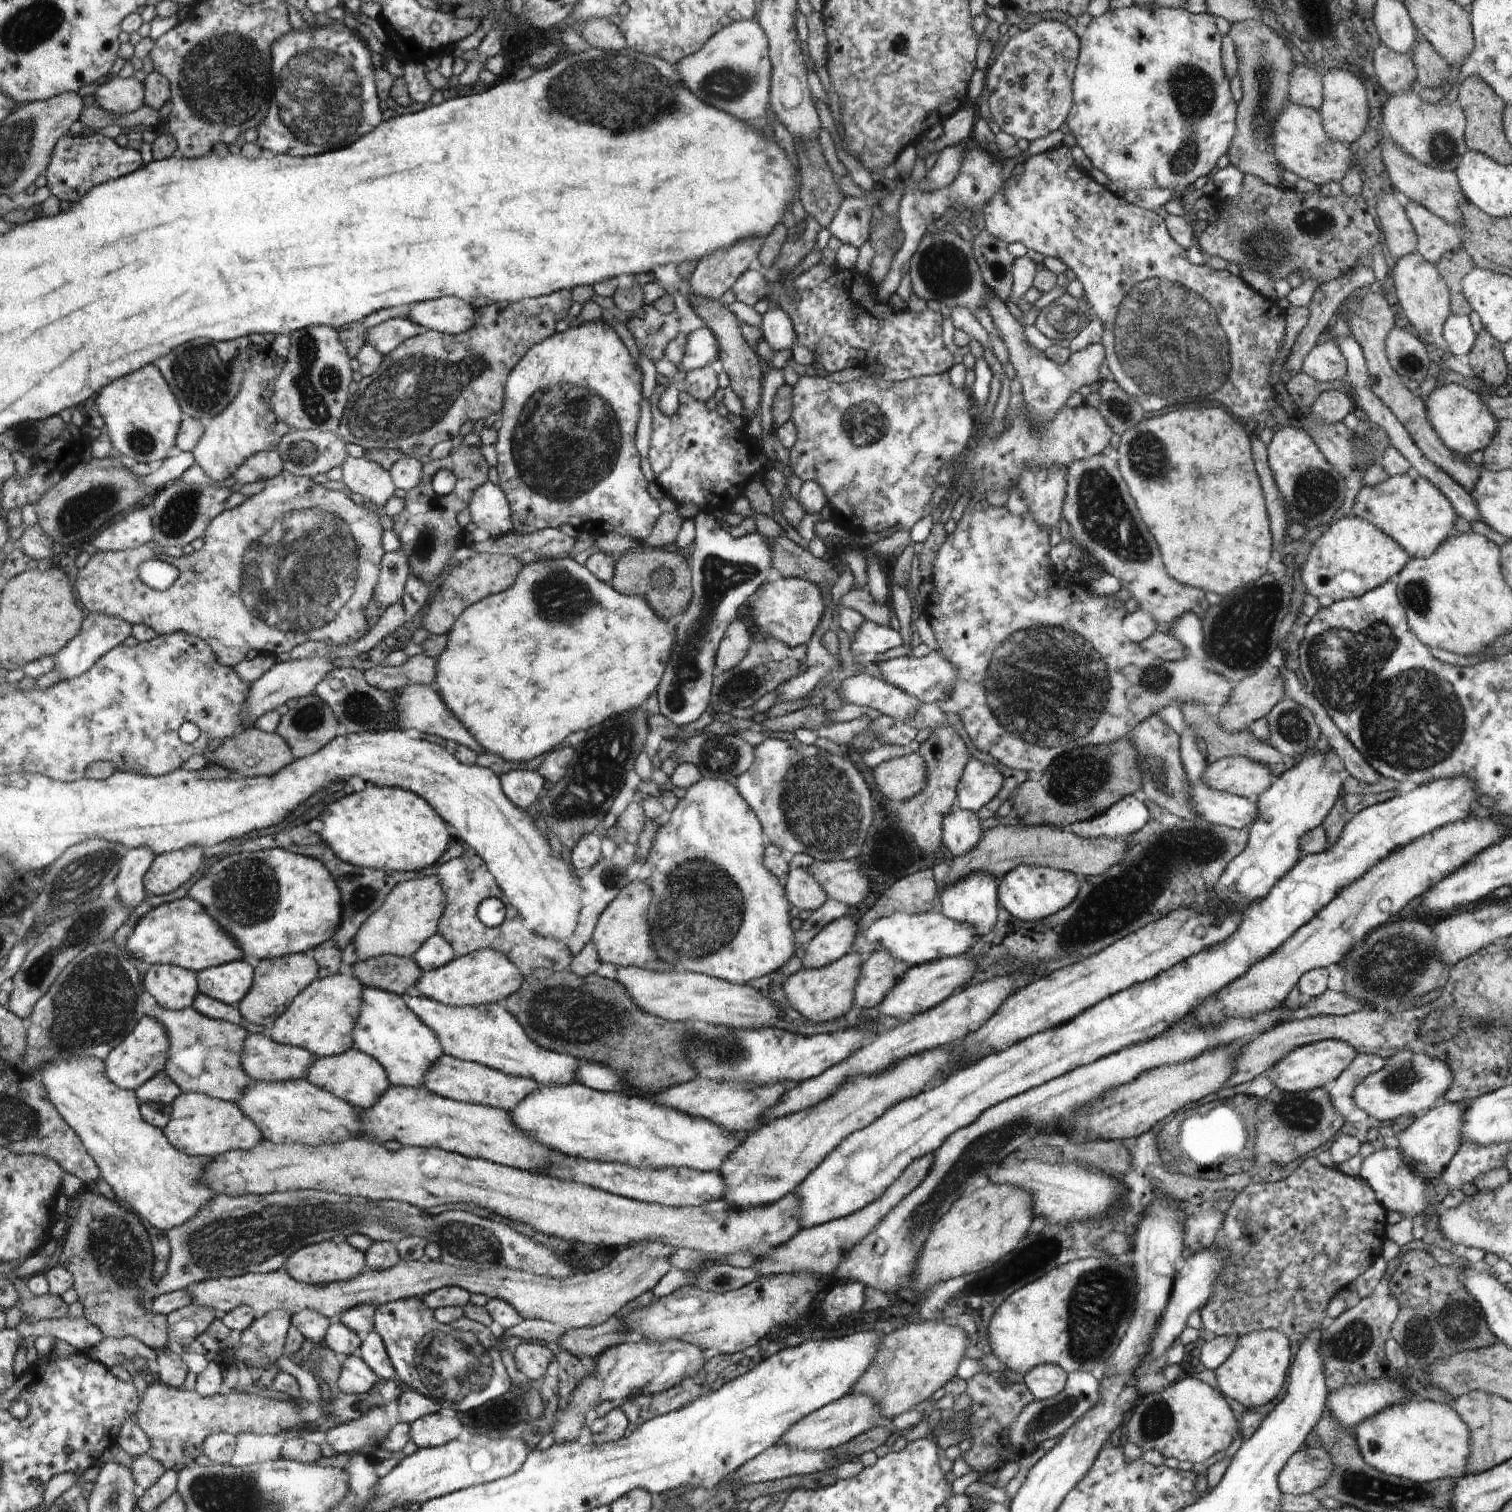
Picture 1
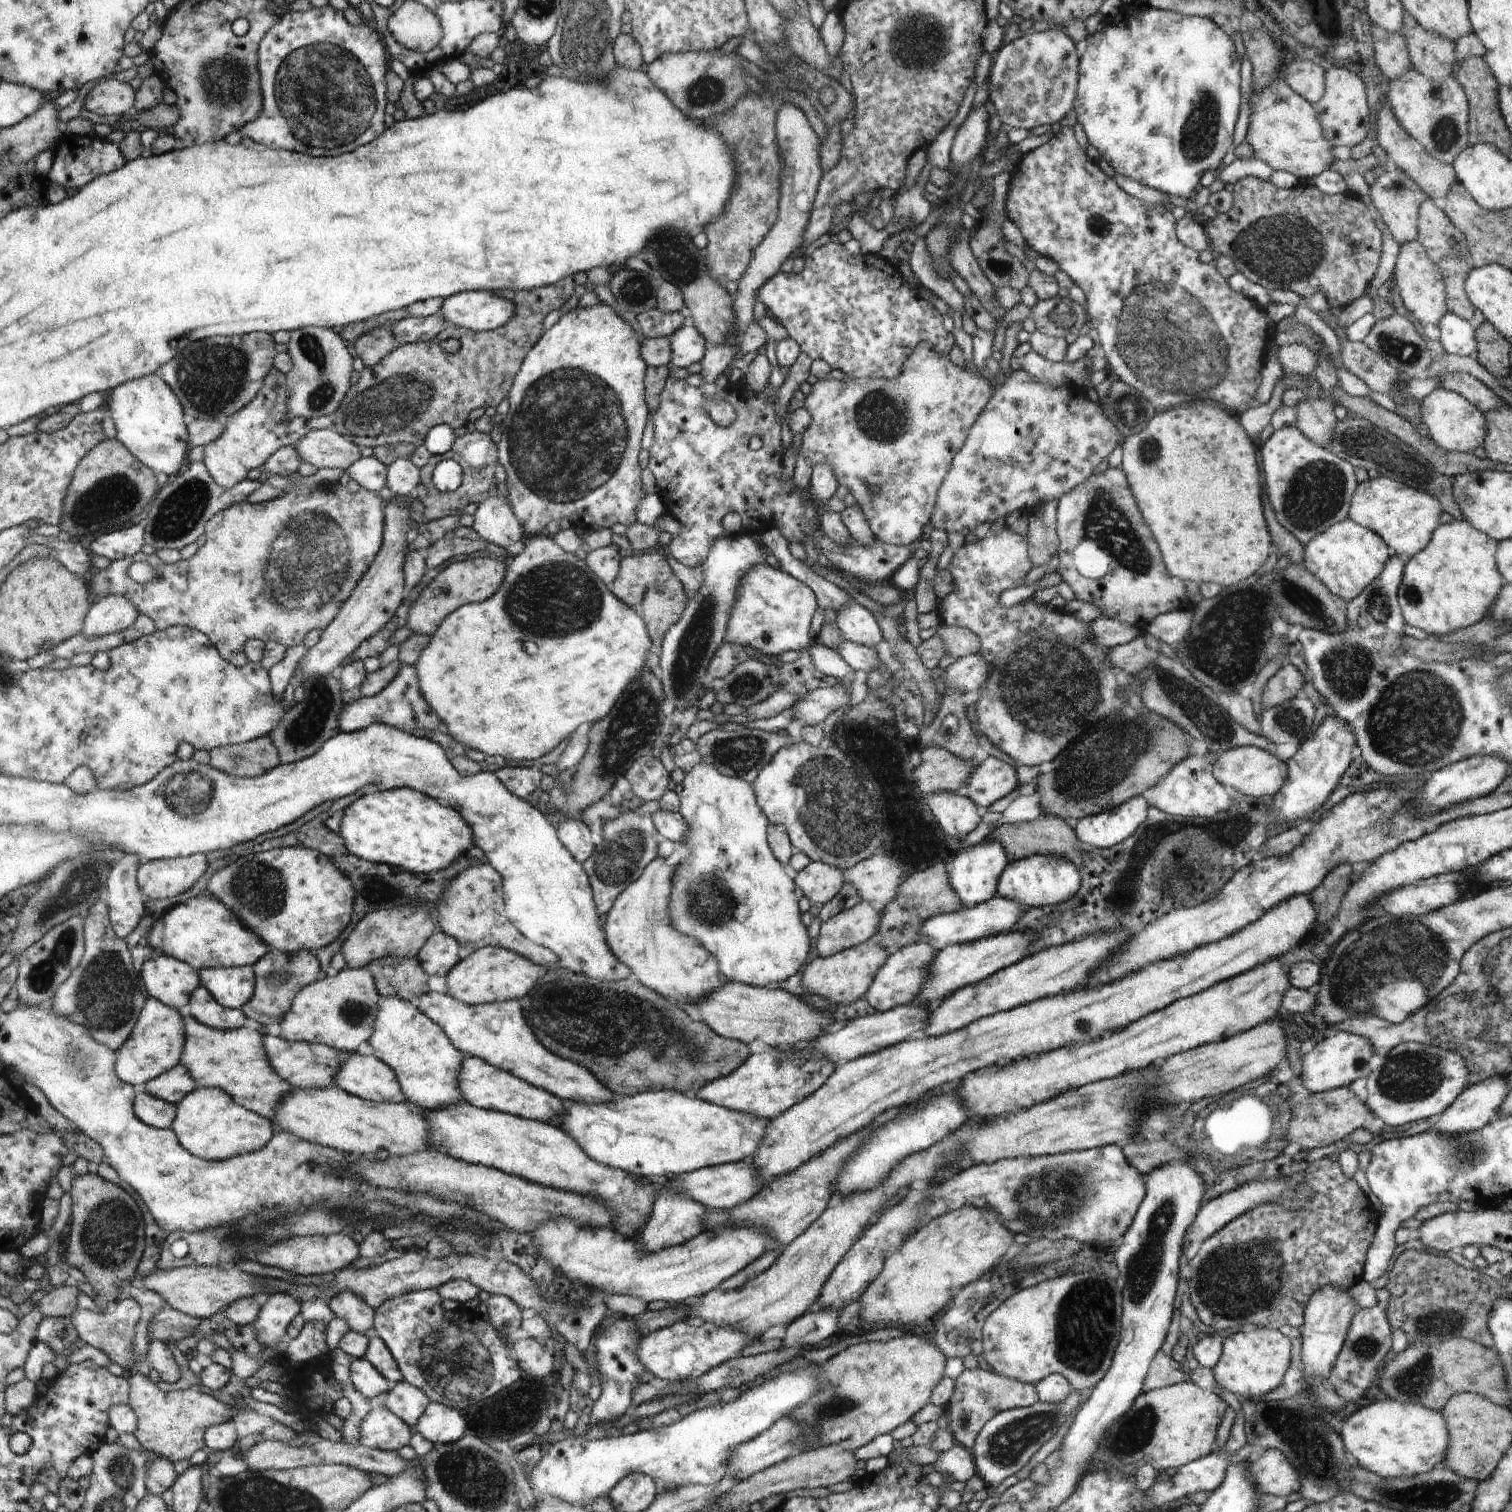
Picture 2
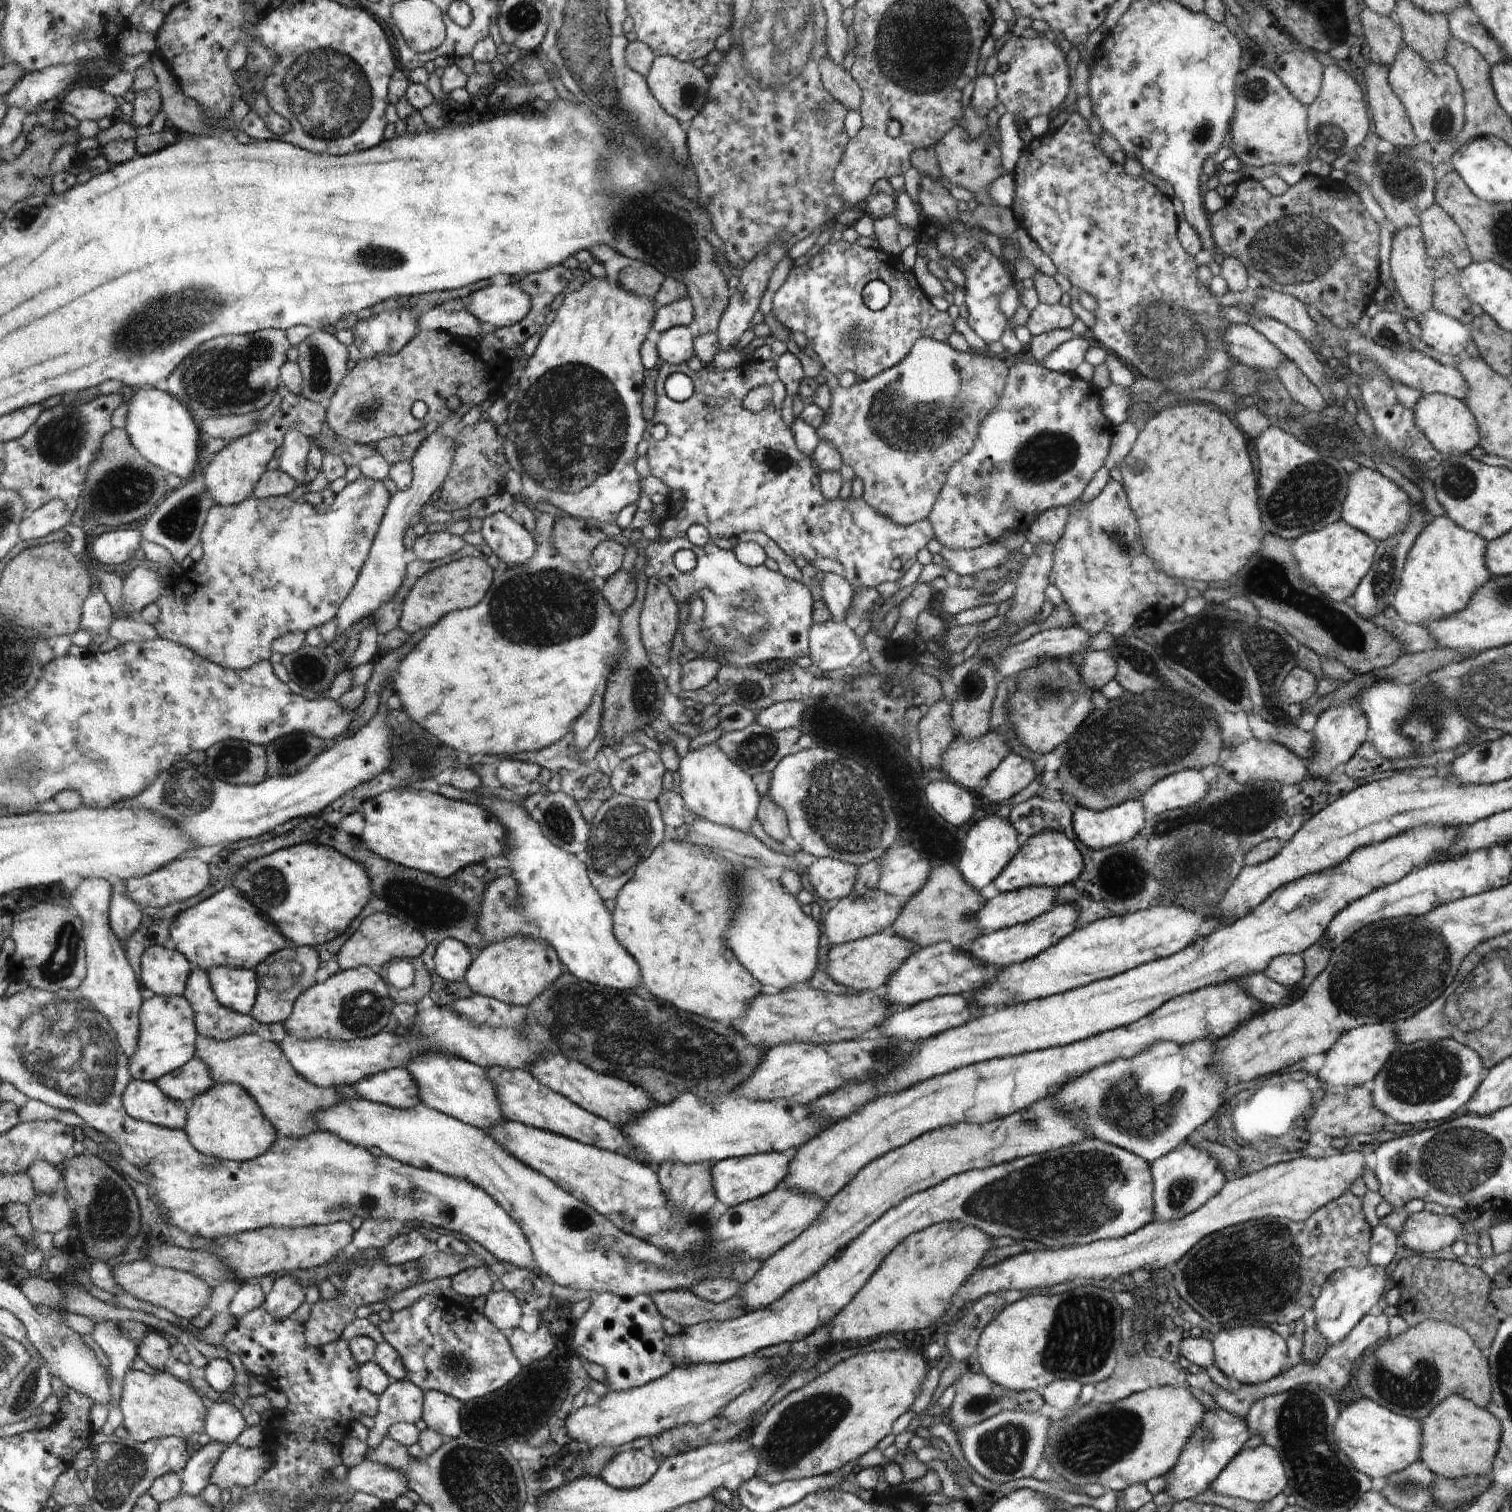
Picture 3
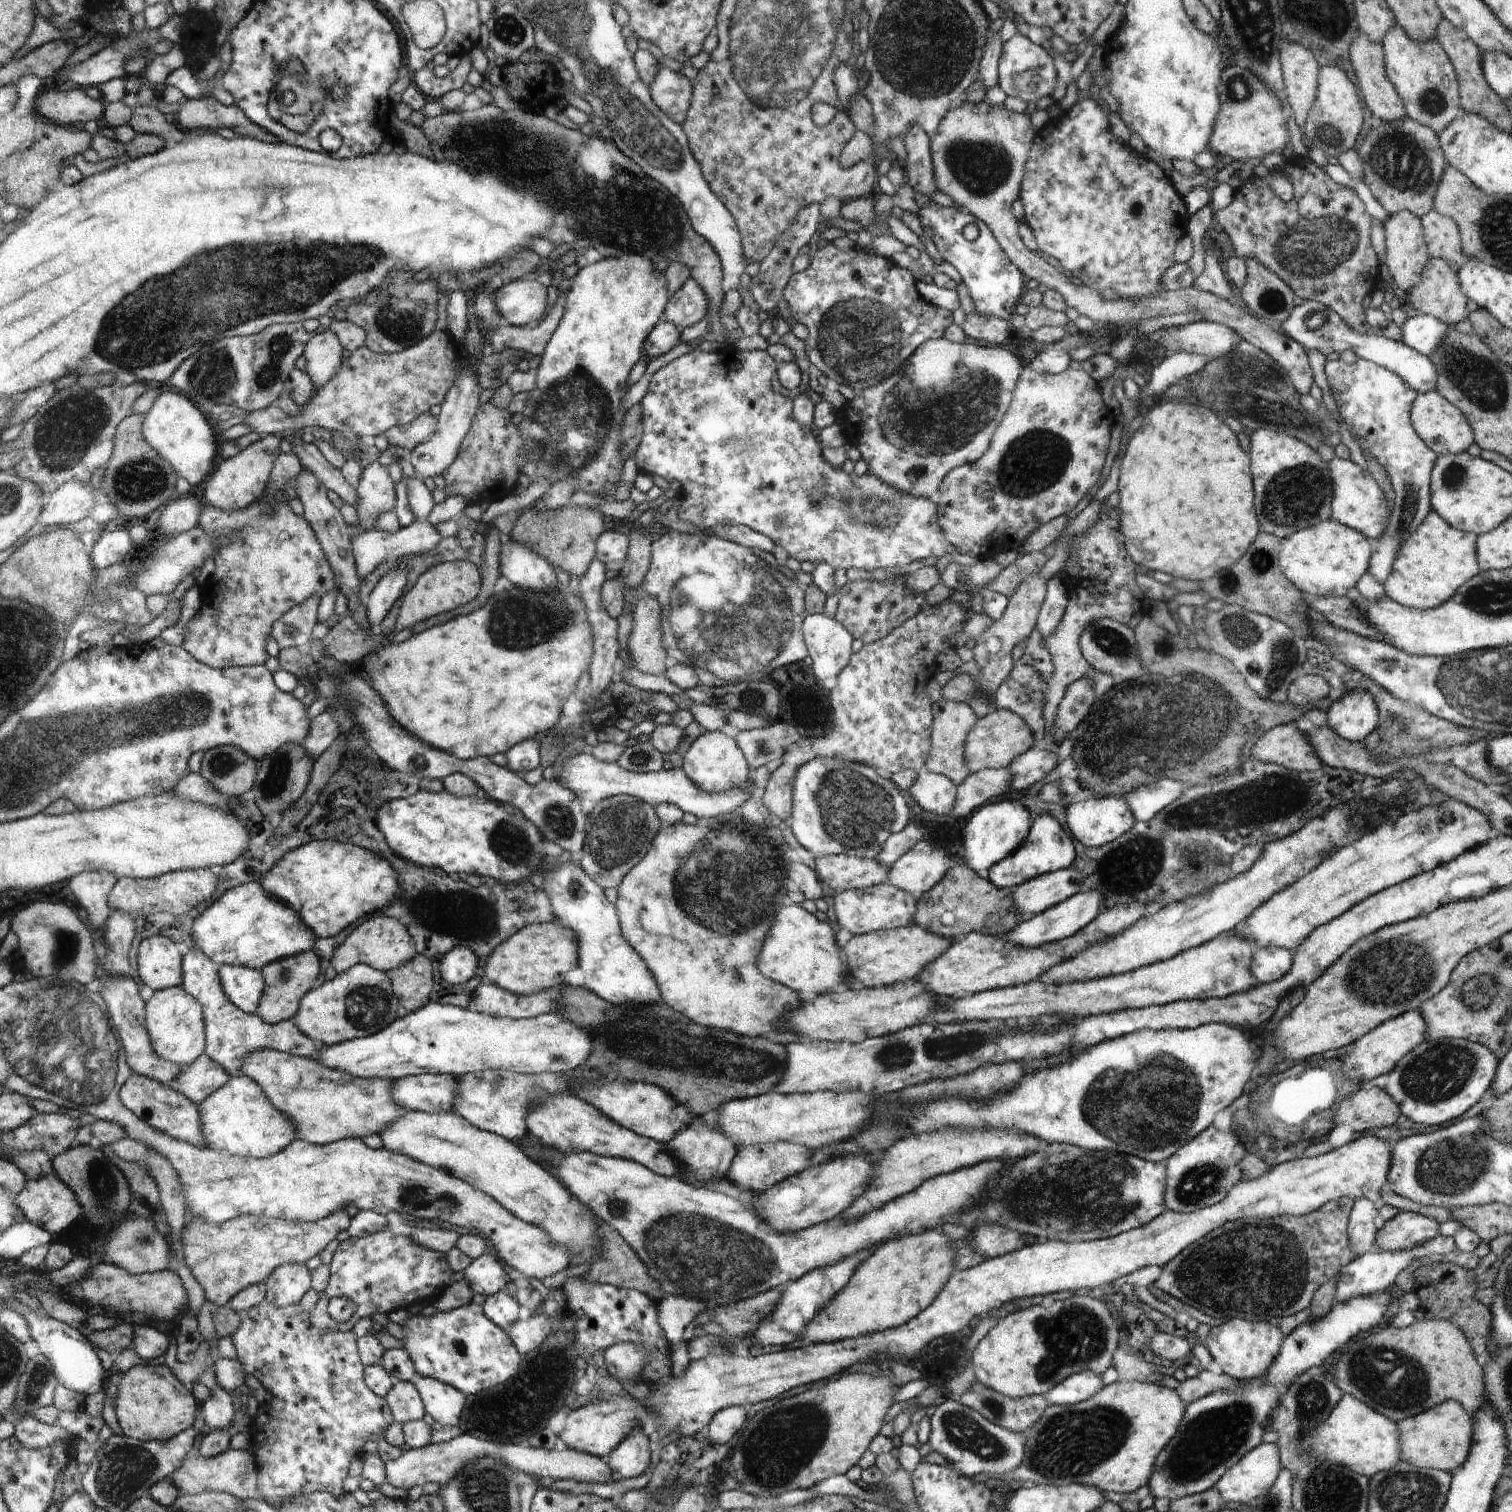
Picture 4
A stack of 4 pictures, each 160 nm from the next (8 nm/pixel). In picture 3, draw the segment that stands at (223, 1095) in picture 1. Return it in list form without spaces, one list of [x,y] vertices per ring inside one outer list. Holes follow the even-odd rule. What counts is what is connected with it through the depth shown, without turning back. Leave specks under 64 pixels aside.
[[[243,1034],[227,1041],[199,1035],[198,1056],[212,1069],[217,1083],[234,1083],[247,1089],[262,1109],[264,1116],[275,1125],[279,1135],[300,1138],[321,1130],[316,1116],[343,1101],[353,1101],[359,1092],[354,1085],[321,1087],[300,1076],[284,1056],[279,1044],[258,1035]]]

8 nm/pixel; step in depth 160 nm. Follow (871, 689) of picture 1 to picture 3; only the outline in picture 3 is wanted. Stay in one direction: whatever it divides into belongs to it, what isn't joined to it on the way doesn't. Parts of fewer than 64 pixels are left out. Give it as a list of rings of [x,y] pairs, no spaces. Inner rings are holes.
[[[780,701],[756,713],[754,723],[775,731],[798,728],[804,709],[804,701]]]

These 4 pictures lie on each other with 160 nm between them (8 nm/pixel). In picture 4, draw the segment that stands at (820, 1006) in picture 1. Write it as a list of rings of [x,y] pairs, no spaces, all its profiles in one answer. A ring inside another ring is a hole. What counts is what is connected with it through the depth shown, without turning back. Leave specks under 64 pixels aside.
[[[912,922],[902,928],[854,935],[843,951],[851,976],[861,980],[866,987],[874,988],[918,980],[923,968],[939,959],[951,947],[953,940]]]

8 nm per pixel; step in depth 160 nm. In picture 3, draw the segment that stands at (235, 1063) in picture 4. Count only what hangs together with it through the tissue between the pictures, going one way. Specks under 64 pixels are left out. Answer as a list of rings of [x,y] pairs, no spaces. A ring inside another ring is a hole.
[[[194,967],[194,972],[188,981],[186,998],[191,1000],[192,1006],[195,1008],[199,1034],[202,1036],[212,1037],[219,1041],[227,1041],[243,1034],[254,1034],[263,1037],[264,1040],[274,1041],[278,1044],[290,1036],[283,1023],[265,1025],[252,1018],[249,1014],[237,1013],[235,1009],[225,1006],[219,1000],[219,996],[213,987],[211,973],[204,967]]]

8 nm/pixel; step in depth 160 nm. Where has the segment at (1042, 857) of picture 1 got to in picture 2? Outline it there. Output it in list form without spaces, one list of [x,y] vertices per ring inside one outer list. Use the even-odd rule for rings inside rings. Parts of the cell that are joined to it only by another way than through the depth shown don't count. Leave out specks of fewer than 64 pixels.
[[[1042,814],[1030,822],[1021,823],[1000,823],[986,839],[996,839],[1000,841],[1007,850],[1007,855],[1012,858],[1012,862],[1026,859],[1032,855],[1056,855],[1071,860],[1078,865],[1086,859],[1086,849],[1083,842],[1076,836],[1075,829],[1070,828],[1066,821],[1060,817]]]

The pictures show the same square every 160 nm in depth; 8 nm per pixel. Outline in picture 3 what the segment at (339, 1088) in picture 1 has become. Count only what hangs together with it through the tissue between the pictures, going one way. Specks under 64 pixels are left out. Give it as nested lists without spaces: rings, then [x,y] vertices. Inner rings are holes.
[[[388,1069],[356,1083],[359,1096],[367,1101],[409,1109],[421,1102],[419,1085],[406,1069]]]

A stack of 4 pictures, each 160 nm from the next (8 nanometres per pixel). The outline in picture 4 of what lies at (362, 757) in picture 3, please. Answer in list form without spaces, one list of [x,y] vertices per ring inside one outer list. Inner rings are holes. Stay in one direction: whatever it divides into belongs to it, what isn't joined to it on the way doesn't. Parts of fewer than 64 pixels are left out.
[[[190,773],[178,784],[174,793],[182,795],[185,799],[201,801],[213,807],[220,807],[225,811],[232,810],[227,804],[227,799],[204,775],[203,773]]]

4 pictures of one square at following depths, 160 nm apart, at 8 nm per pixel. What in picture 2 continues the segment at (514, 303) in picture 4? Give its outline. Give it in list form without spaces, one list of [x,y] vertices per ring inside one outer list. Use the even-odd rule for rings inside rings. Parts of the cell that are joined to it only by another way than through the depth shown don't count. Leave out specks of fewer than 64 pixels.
[[[462,291],[444,299],[440,314],[448,325],[474,332],[493,331],[503,327],[515,315],[515,304],[512,299],[491,292]]]

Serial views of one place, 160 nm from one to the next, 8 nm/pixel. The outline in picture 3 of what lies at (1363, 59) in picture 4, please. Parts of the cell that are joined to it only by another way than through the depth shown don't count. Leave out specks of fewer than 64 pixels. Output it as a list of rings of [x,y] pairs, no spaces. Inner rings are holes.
[[[1379,62],[1365,64],[1366,106],[1374,120],[1379,138],[1391,142],[1396,148],[1414,146],[1418,140],[1405,106],[1390,88],[1387,76],[1389,68]]]

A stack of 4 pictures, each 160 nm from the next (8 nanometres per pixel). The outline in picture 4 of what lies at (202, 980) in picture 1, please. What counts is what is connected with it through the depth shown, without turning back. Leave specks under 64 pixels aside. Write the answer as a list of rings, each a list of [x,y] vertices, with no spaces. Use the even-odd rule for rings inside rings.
[[[221,964],[219,969],[223,991],[231,999],[232,1004],[244,1012],[256,1014],[266,990],[263,973],[242,965]]]

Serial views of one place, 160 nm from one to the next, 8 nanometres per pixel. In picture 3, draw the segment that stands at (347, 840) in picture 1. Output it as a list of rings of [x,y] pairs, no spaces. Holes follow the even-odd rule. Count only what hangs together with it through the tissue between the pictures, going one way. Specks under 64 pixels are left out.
[[[404,787],[383,792],[376,798],[364,802],[361,813],[364,817],[364,828],[360,838],[369,849],[386,860],[444,879],[458,874],[460,868],[466,869],[466,866],[485,862],[488,858],[505,856],[511,848],[507,828],[486,807],[480,803],[471,804],[451,799],[426,789],[415,791],[410,787]]]

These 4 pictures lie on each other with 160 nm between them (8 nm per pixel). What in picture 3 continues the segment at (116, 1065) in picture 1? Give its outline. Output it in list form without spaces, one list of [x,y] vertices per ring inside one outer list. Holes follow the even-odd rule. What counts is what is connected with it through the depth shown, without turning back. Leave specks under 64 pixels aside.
[[[186,994],[154,995],[144,1001],[141,1012],[140,1048],[131,1059],[131,1071],[135,1079],[158,1081],[163,1076],[186,1066],[198,1056],[199,1027],[196,1011]]]

